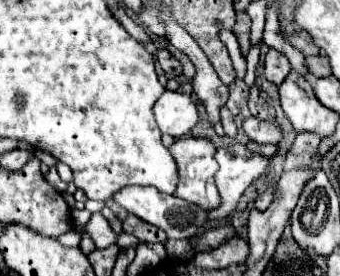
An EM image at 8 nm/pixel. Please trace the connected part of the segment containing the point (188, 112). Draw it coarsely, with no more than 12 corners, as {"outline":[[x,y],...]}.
{"outline":[[166,89],[154,105],[162,133],[178,139],[198,123],[188,95]]}

